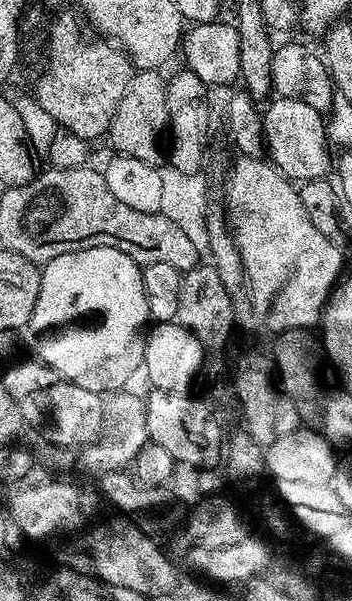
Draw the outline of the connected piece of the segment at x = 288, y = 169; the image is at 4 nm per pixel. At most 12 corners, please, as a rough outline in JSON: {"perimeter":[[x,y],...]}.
{"perimeter":[[283,96],[261,113],[265,151],[291,182],[323,179],[326,120]]}

